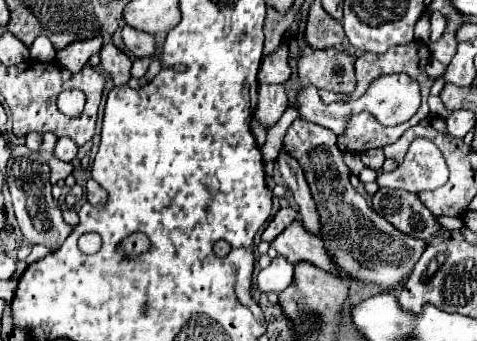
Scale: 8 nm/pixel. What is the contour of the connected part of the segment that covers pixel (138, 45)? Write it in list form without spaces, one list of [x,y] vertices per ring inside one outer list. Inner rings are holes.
[[[124,25],[122,27],[122,41],[134,57],[146,57],[146,55],[154,53],[154,35],[150,35],[150,33],[136,31],[136,29],[130,29]]]

